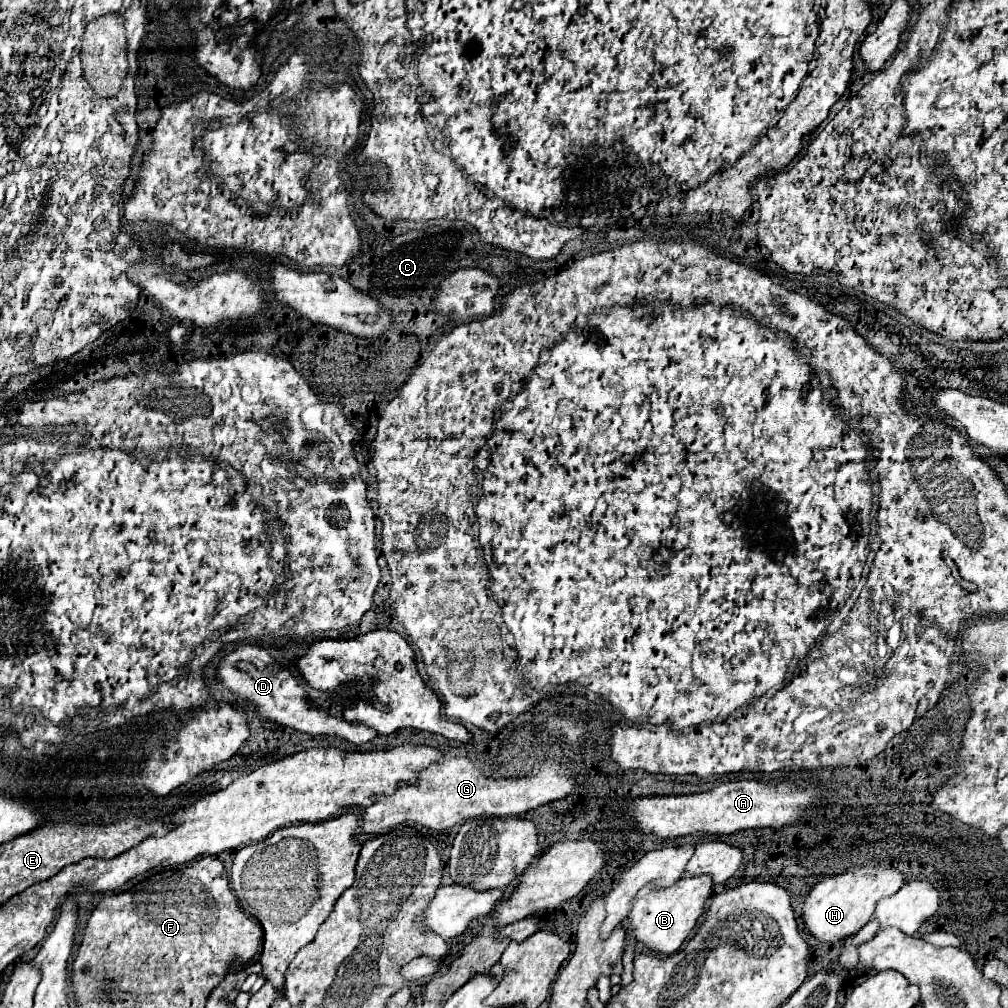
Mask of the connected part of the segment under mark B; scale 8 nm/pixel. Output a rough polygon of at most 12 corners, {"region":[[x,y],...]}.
{"region":[[710,875],[642,887],[628,937],[676,953],[714,889]]}

